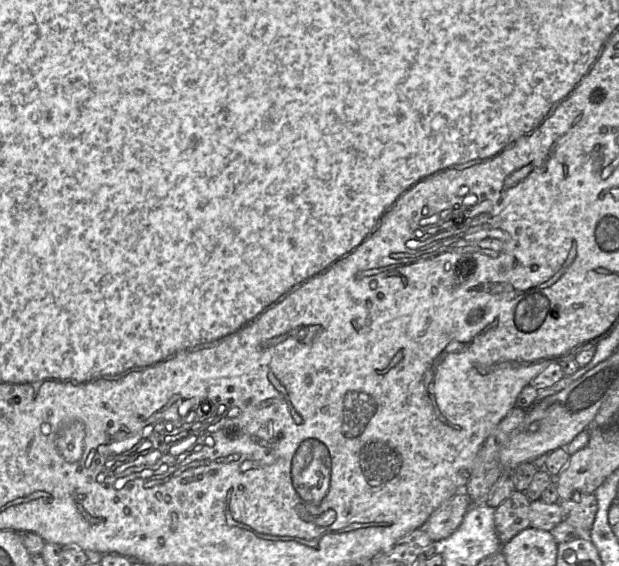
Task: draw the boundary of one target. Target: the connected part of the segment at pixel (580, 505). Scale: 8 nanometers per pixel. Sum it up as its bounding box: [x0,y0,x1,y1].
[559,494,597,538]

